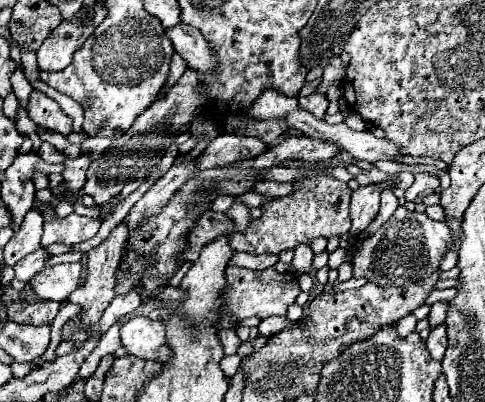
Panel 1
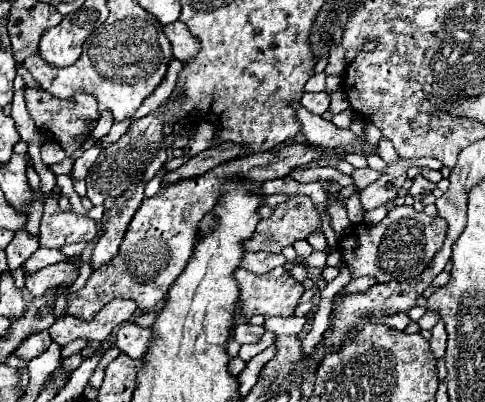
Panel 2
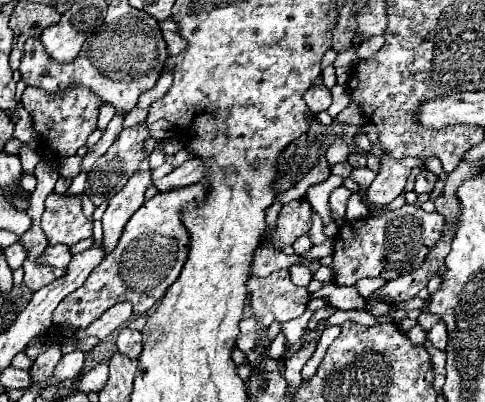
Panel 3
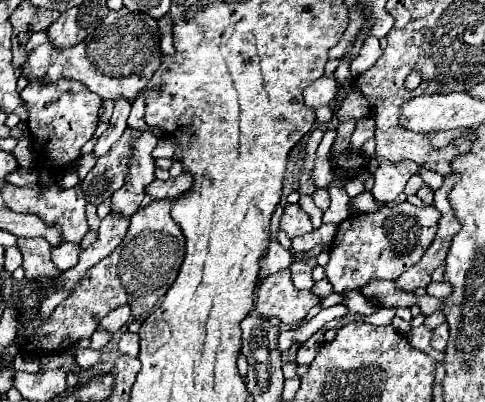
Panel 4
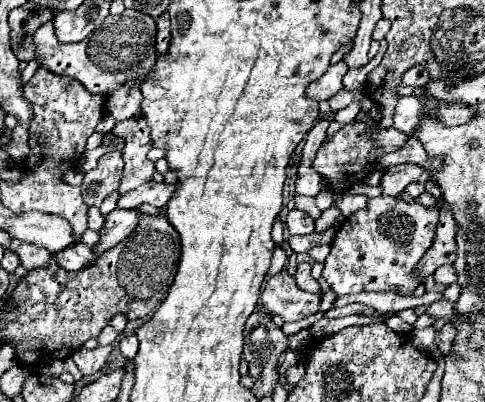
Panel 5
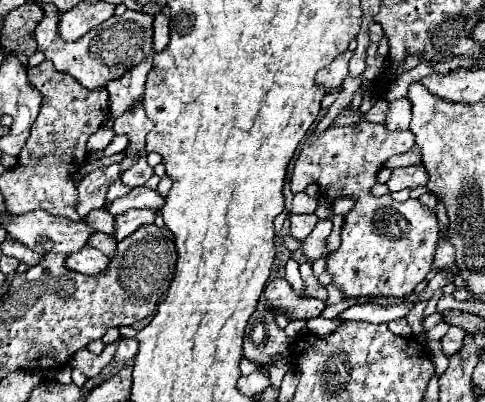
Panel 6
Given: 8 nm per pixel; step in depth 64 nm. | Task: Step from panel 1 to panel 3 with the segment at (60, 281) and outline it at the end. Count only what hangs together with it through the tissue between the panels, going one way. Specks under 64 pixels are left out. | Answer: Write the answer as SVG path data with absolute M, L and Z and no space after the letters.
M28 256L28 260L24 262L22 268L24 268L24 284L26 284L32 292L36 292L36 290L44 288L46 284L58 280L58 278L64 276L64 272L66 272L66 268L52 268L52 266L32 264L32 262L30 262L30 256Z

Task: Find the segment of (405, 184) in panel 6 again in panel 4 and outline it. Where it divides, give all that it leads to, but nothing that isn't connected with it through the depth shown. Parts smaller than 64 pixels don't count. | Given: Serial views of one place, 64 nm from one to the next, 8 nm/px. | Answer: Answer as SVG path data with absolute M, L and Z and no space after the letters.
M380 160L378 170L374 172L374 188L372 188L374 200L392 206L394 200L404 192L404 186L414 172L418 172L418 164L412 160L402 162Z

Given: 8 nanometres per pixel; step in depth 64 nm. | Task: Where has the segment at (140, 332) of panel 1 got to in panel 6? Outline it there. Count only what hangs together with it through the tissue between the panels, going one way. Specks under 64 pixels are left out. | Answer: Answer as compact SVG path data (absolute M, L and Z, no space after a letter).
M122 338L118 344L118 350L114 354L116 360L134 360L139 348L136 338Z

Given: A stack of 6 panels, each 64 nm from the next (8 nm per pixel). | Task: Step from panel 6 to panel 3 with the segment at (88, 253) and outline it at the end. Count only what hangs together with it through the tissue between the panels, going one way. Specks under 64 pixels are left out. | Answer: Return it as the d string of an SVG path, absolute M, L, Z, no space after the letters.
M56 244L56 246L48 246L42 254L40 254L40 264L48 264L48 266L68 266L72 254L68 252L68 246Z

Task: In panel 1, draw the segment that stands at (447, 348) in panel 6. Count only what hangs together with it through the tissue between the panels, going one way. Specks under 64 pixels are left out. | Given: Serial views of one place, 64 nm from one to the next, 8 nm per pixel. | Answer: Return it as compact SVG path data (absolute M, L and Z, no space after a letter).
M444 324L430 332L430 336L426 340L426 348L434 360L440 362L444 358L444 352L446 352L446 326Z

